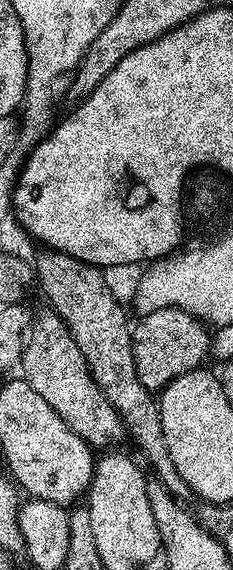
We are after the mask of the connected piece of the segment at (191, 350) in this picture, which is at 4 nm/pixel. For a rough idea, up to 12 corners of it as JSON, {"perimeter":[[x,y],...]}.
{"perimeter":[[179,306],[133,323],[140,384],[160,392],[212,350],[207,323]]}

